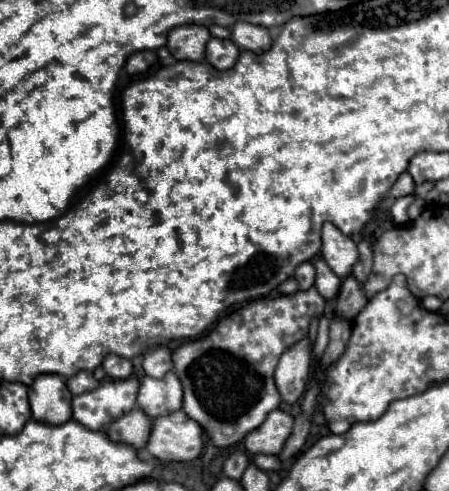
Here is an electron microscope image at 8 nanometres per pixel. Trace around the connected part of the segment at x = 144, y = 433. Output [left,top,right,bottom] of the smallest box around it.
[106,408,152,450]

